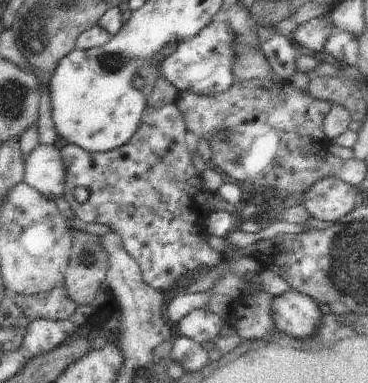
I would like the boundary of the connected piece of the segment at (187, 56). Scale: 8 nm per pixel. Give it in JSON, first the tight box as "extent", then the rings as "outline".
{"extent":[160,20,237,96],"outline":[[[213,20],[204,26],[192,39],[182,42],[160,63],[160,75],[180,92],[192,92],[199,96],[215,96],[233,85],[233,45],[237,36],[226,20]]]}

